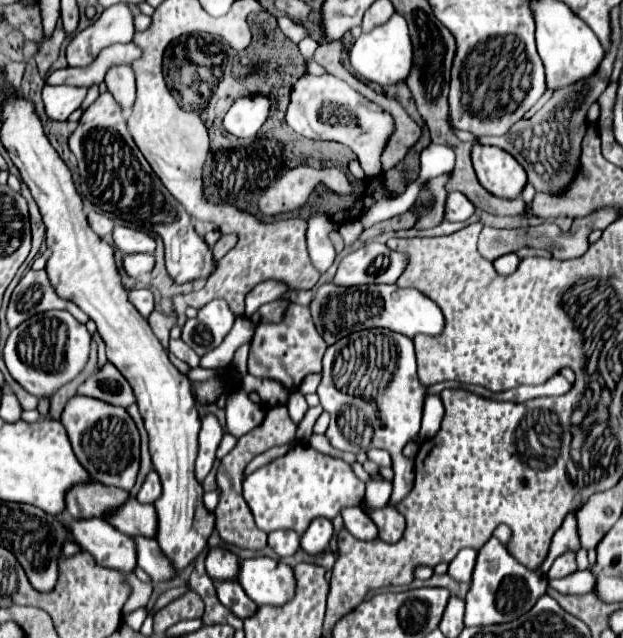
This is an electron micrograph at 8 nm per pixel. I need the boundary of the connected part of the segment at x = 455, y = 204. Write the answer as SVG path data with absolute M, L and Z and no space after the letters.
M448 192L444 210L446 210L444 220L448 220L448 222L464 222L474 214L472 202L460 192Z

